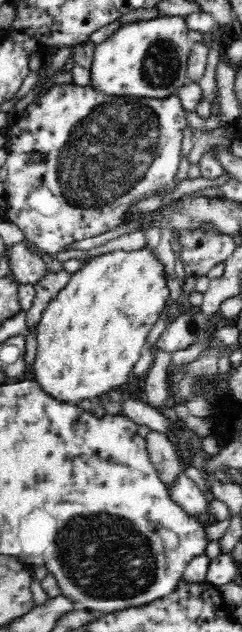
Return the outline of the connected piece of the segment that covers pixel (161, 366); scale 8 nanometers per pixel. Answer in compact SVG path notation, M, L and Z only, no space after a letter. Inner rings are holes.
M157 349L153 352L155 355L153 367L145 377L146 385L144 391L146 391L147 404L157 410L171 395L168 383L171 369L167 366L166 358L166 356L170 356L170 351Z

